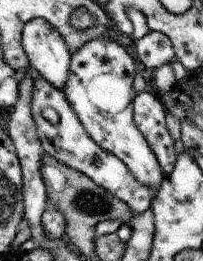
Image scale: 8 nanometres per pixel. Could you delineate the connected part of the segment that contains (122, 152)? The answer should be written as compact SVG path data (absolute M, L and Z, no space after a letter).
M110 37L91 39L71 54L69 79L63 92L89 137L99 147L119 157L131 175L141 185L151 187L157 195L166 175L133 119L133 101L136 96L133 78L140 69L135 56L122 47L119 41Z

